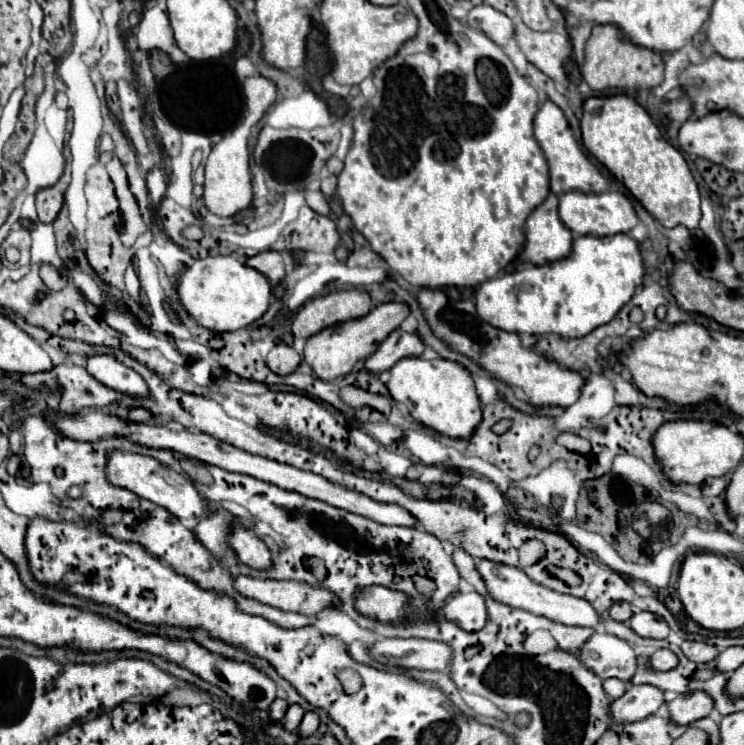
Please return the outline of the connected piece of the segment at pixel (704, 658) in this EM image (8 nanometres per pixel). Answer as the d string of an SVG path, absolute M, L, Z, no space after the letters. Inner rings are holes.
M684 641L682 651L690 661L696 661L696 663L714 661L720 653L716 645L710 645L710 643L704 643L704 641Z

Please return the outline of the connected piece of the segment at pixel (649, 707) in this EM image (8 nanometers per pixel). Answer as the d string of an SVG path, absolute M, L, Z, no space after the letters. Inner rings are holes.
M628 685L620 699L614 699L610 713L614 721L632 723L656 713L664 703L664 693L654 685Z

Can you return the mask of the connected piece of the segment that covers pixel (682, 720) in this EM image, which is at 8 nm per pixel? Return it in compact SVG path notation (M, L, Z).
M690 691L670 701L668 709L670 709L670 719L674 723L690 725L696 719L708 717L710 711L714 709L714 701L706 691Z

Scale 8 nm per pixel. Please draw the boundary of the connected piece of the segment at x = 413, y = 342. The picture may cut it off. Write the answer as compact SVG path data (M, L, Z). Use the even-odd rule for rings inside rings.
M394 329L386 341L380 343L376 353L366 359L366 369L372 373L380 373L390 369L402 357L418 357L424 351L424 341L418 333L406 333L402 329Z

